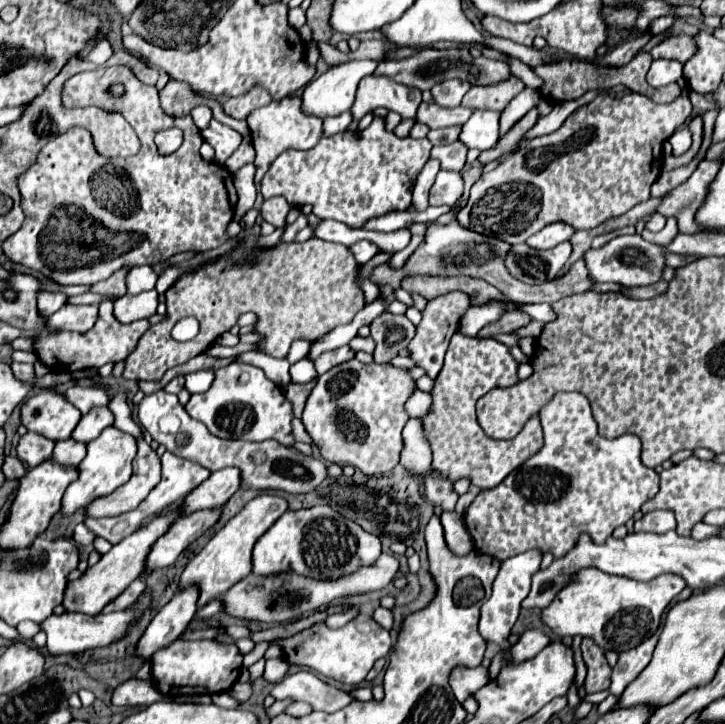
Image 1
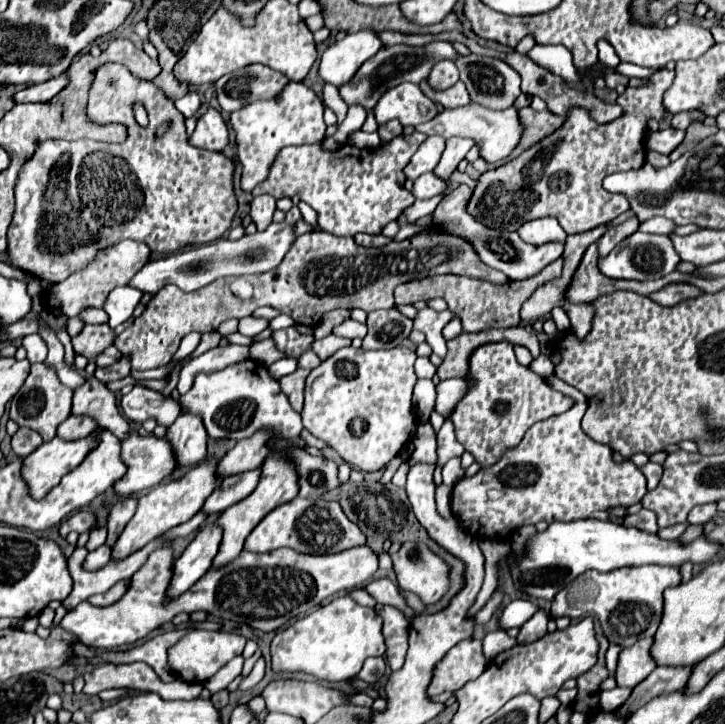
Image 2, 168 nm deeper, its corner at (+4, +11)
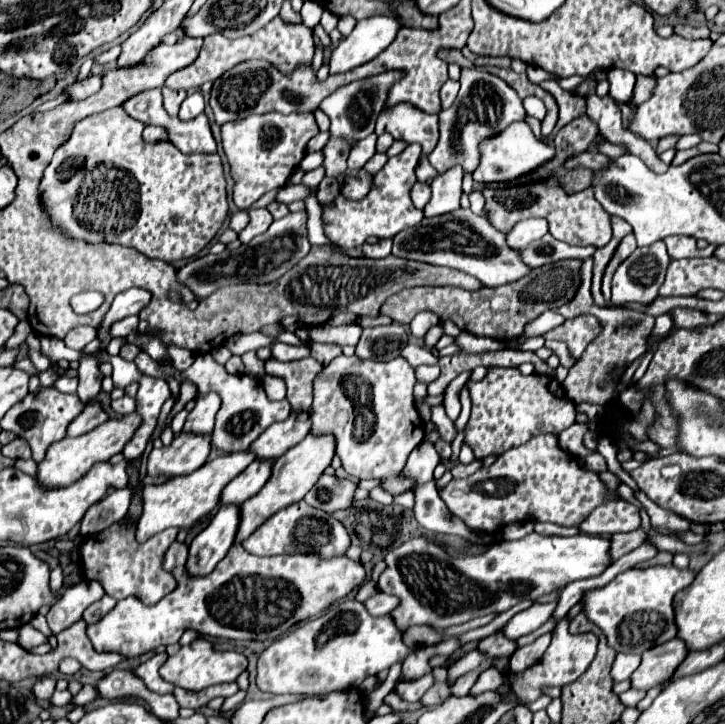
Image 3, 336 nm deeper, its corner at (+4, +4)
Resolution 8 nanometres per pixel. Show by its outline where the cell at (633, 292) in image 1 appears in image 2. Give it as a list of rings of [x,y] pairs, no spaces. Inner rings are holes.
[[[674,284],[674,286],[666,286],[664,292],[656,292],[652,294],[650,298],[662,306],[676,306],[684,300],[690,300],[690,298],[698,298],[700,296],[700,290],[694,288],[694,286],[688,286],[688,284]]]

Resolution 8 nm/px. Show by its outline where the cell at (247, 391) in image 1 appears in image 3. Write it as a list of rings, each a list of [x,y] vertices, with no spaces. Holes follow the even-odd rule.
[[[138,353],[138,357],[134,359],[136,367],[146,373],[146,375],[152,375],[152,377],[158,377],[158,379],[176,379],[178,383],[184,383],[184,381],[190,381],[196,391],[198,391],[198,397],[202,395],[208,395],[208,393],[218,393],[220,399],[222,399],[222,405],[220,405],[220,411],[216,413],[216,425],[214,425],[214,433],[212,433],[212,445],[224,453],[236,453],[236,451],[246,451],[248,445],[266,429],[270,427],[272,423],[276,421],[286,421],[290,417],[290,405],[286,399],[282,401],[270,401],[266,397],[266,391],[262,387],[262,381],[256,379],[256,377],[250,377],[246,373],[228,373],[224,365],[216,363],[212,359],[210,353],[202,353],[202,355],[196,355],[196,361],[186,369],[186,371],[176,371],[174,365],[160,365],[156,363],[148,353]]]

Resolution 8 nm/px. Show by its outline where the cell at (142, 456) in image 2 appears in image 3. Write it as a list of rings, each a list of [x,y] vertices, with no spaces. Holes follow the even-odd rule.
[[[180,433],[168,447],[152,449],[148,455],[148,477],[184,477],[204,465],[210,453],[210,437]]]

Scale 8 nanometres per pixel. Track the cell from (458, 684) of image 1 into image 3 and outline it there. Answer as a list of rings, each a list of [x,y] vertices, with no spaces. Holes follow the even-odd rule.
[[[430,673],[430,675],[416,679],[416,681],[400,681],[396,685],[396,691],[406,701],[420,701],[424,697],[424,693],[432,687],[432,683],[434,683],[434,675]]]

